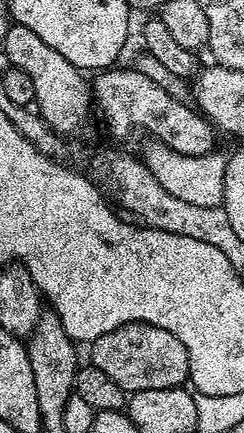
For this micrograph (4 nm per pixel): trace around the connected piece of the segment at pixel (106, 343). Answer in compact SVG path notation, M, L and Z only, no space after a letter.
M130 323L121 325L101 337L97 337L90 344L90 366L101 369L101 373L107 374L121 389L128 393L144 391L145 389L169 389L170 387L183 387L189 379L189 353L185 353L185 345L169 333L169 329L157 329L157 325L148 323Z

